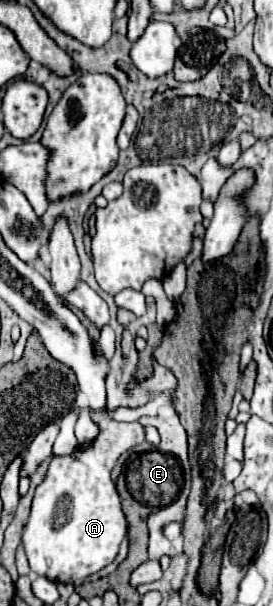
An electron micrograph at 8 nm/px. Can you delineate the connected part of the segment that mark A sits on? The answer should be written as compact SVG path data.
M110 422L100 426L100 434L72 456L56 456L50 462L46 480L36 488L30 520L22 542L30 570L52 582L76 582L88 578L114 562L120 542L126 538L126 518L110 472L128 448L144 440L138 422Z

